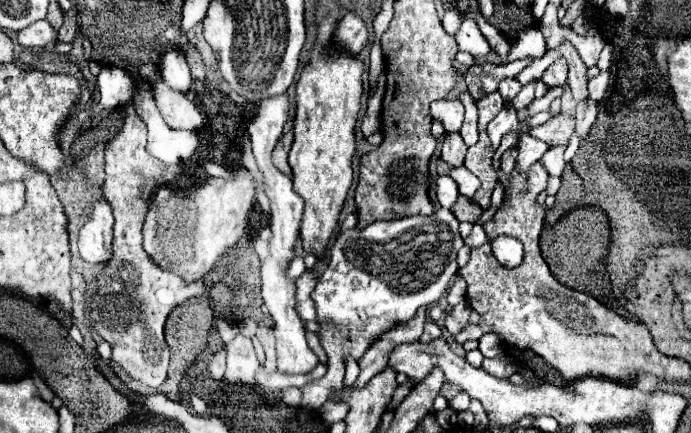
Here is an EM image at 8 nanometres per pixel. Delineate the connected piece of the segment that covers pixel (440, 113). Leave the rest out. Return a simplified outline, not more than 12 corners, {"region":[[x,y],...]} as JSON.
{"region":[[438,100],[430,114],[446,132],[458,132],[464,122],[460,100]]}

